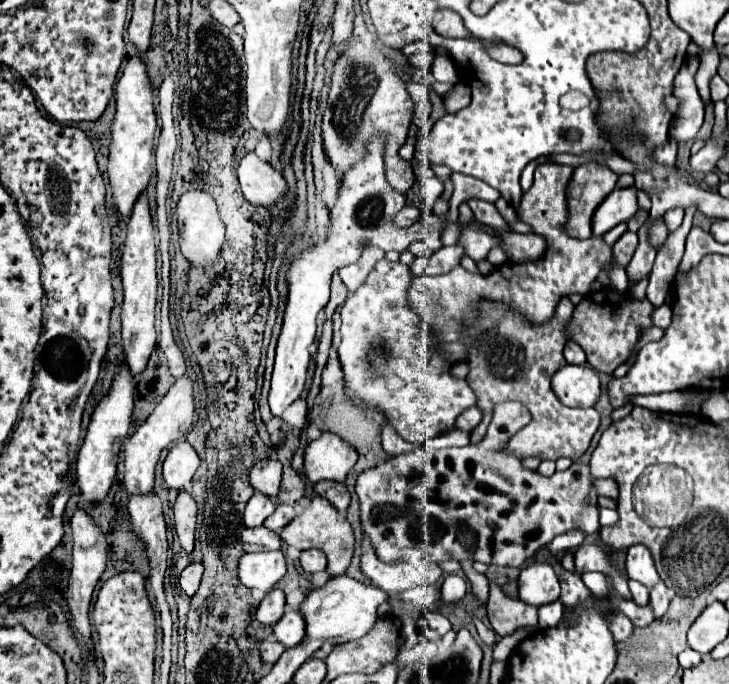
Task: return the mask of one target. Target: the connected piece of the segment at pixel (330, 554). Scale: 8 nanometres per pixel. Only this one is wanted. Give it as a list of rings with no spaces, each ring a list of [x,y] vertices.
[[[314,496],[306,508],[280,532],[280,538],[290,544],[296,546],[298,550],[306,550],[306,548],[318,548],[326,554],[328,558],[328,576],[336,578],[342,576],[352,560],[352,552],[354,552],[354,534],[350,528],[350,522],[338,514],[338,510],[334,510],[334,506],[330,506],[330,502],[322,496]]]

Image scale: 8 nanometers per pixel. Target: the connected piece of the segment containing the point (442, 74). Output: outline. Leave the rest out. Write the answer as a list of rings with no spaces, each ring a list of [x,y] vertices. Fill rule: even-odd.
[[[438,54],[434,56],[432,74],[434,74],[434,80],[438,80],[438,82],[446,82],[446,84],[456,84],[458,82],[454,62],[448,56],[438,56]]]

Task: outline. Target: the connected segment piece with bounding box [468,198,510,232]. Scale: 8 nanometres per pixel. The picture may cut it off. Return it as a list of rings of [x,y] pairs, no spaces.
[[[468,200],[472,212],[474,212],[474,218],[486,226],[494,226],[494,228],[500,228],[500,230],[508,230],[510,232],[510,226],[508,222],[502,218],[502,214],[498,212],[498,208],[490,202],[484,202],[484,200]]]

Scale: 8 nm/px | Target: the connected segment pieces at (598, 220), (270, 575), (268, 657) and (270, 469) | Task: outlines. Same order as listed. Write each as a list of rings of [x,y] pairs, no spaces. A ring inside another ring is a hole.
[[[614,188],[612,194],[596,208],[592,218],[594,236],[606,234],[610,228],[618,226],[624,220],[634,218],[638,212],[638,194],[636,188]]]
[[[282,550],[254,552],[254,554],[244,554],[240,558],[238,576],[240,582],[248,588],[258,588],[268,592],[276,586],[276,582],[284,574],[286,574],[286,560]]]
[[[264,638],[260,642],[260,656],[262,656],[264,664],[268,664],[268,666],[272,666],[282,656],[284,650],[286,648],[280,642],[274,642],[274,638]]]
[[[266,458],[266,460],[260,460],[252,470],[250,470],[250,482],[252,486],[270,496],[270,498],[276,498],[278,490],[280,490],[280,480],[282,480],[282,464],[280,460],[274,460],[274,458]]]

